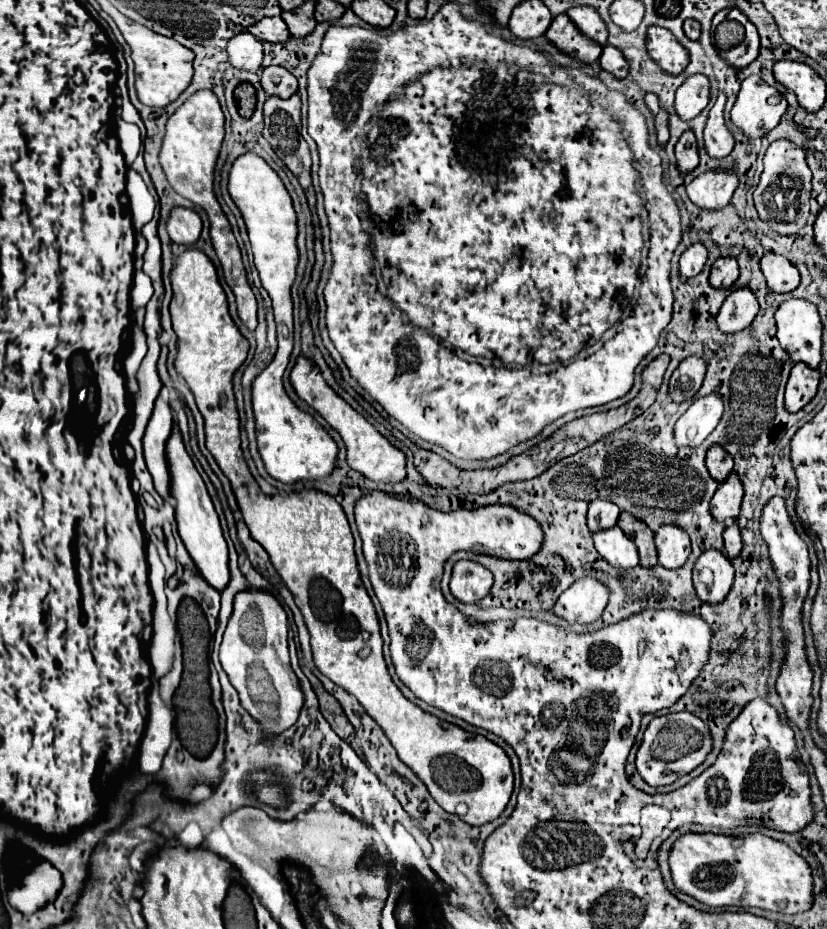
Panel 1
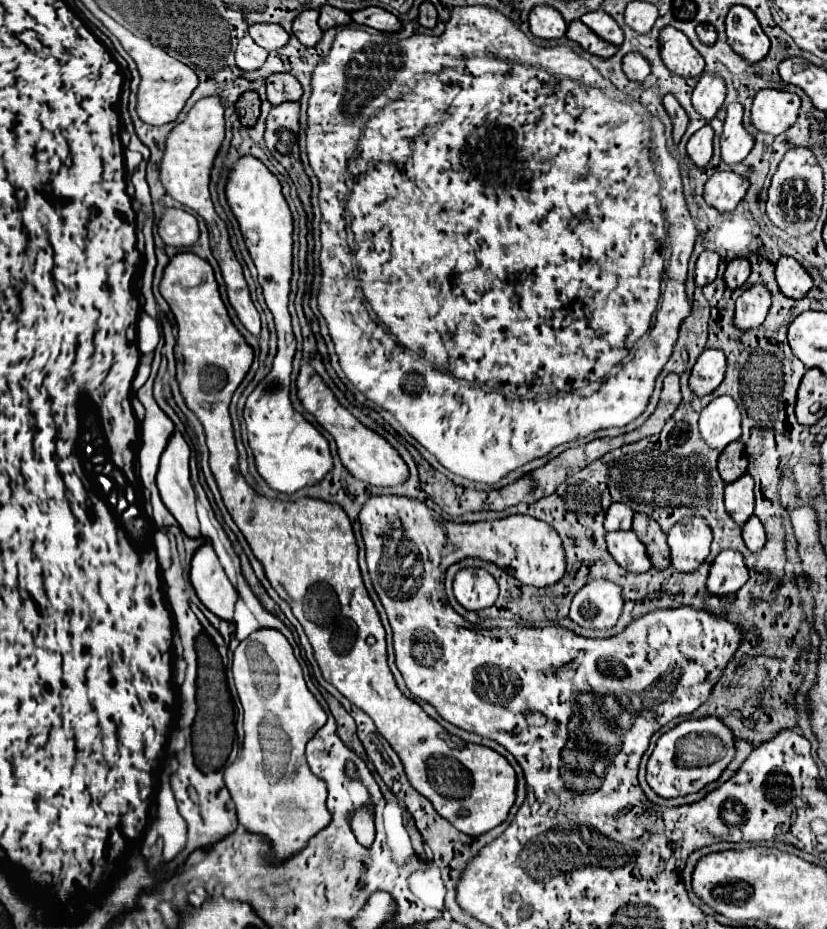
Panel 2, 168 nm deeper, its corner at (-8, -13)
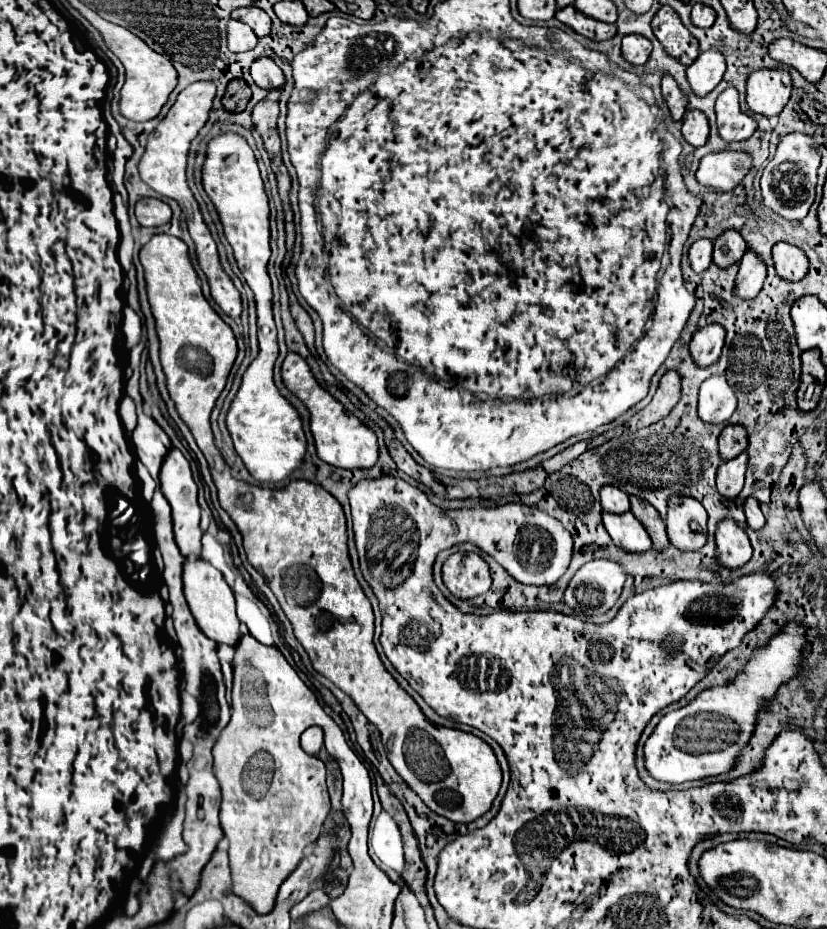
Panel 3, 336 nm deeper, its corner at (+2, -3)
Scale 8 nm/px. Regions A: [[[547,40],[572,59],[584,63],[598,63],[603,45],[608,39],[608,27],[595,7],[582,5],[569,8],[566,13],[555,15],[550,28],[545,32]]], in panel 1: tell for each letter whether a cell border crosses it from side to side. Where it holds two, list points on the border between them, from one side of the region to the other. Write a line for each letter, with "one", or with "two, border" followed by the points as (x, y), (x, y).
A: two, border (564, 13), (587, 37), (603, 44)

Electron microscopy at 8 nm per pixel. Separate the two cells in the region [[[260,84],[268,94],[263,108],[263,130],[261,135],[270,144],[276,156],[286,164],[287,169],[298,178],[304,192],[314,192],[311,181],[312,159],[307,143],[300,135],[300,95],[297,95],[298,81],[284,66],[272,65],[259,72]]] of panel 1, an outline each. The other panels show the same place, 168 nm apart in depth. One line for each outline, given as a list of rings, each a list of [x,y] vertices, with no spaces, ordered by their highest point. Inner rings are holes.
[[[272,65],[259,72],[260,84],[267,96],[278,96],[288,99],[297,94],[298,81],[284,66]]]
[[[292,94],[288,99],[283,99],[278,96],[270,96],[264,102],[263,108],[263,130],[261,135],[265,138],[266,142],[270,144],[272,150],[276,152],[276,156],[286,164],[287,169],[298,178],[300,186],[304,192],[314,192],[313,184],[311,181],[311,166],[312,159],[309,152],[307,143],[300,135],[300,95]]]

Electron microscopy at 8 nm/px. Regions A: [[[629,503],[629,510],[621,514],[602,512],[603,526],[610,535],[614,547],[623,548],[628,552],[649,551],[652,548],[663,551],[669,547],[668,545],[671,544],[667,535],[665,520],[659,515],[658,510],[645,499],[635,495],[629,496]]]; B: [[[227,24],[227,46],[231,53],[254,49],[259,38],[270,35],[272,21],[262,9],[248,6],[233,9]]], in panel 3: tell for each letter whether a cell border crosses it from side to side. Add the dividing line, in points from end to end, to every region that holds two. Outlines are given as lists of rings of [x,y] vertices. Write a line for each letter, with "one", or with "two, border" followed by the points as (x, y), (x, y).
A: two, border (628, 510), (648, 532), (653, 547)
B: two, border (230, 18), (245, 22), (259, 37)

